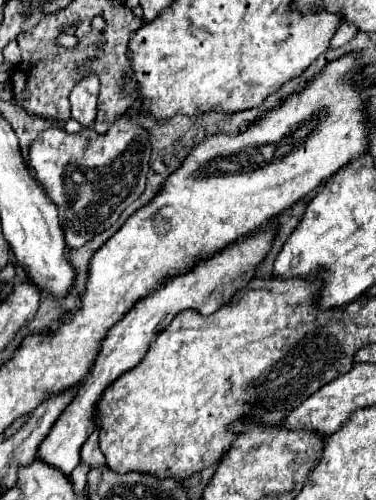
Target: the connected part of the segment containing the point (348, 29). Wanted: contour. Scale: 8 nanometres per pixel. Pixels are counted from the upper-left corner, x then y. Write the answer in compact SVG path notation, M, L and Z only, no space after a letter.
M344 22L338 30L336 30L336 34L334 34L334 38L330 40L330 48L338 48L338 46L342 46L342 44L346 44L354 34L358 32L358 28L354 26L354 24L348 24L348 22Z

